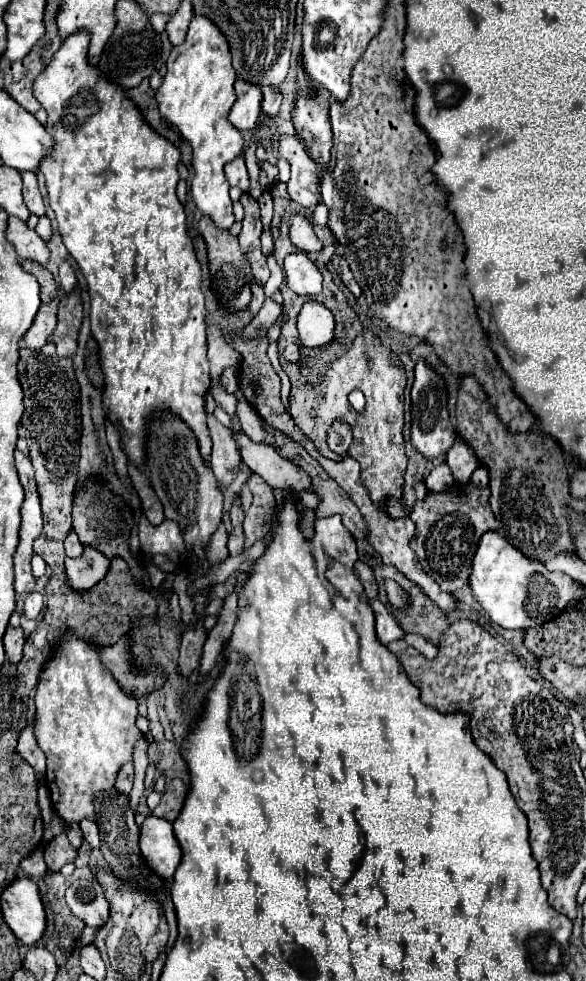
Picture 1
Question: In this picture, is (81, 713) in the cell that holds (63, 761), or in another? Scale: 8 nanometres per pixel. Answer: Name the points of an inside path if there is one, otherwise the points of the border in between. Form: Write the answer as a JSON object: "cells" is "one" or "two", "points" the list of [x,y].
{"cells":"one","points":[[64,761],[84,740]]}

